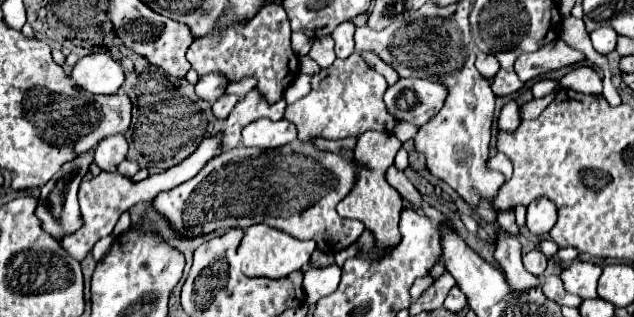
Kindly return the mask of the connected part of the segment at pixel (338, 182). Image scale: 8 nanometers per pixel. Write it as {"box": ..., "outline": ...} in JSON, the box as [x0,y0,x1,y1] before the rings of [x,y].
{"box":[154,142,364,254],"outline":[[[296,142],[276,150],[238,146],[214,156],[192,180],[160,192],[154,208],[162,212],[176,230],[188,236],[268,224],[298,240],[316,240],[318,250],[336,254],[354,244],[364,224],[338,216],[336,204],[350,194],[356,182],[356,166],[342,154],[322,152],[312,144]]]}

